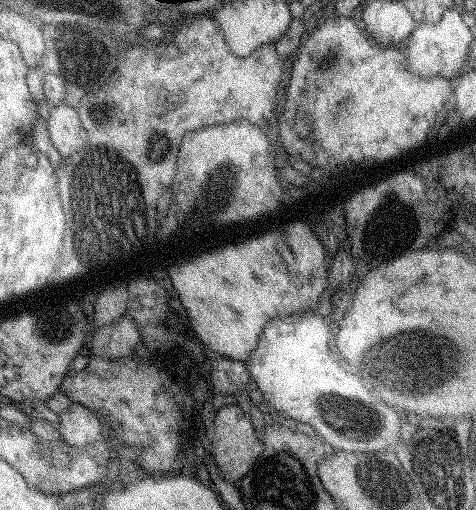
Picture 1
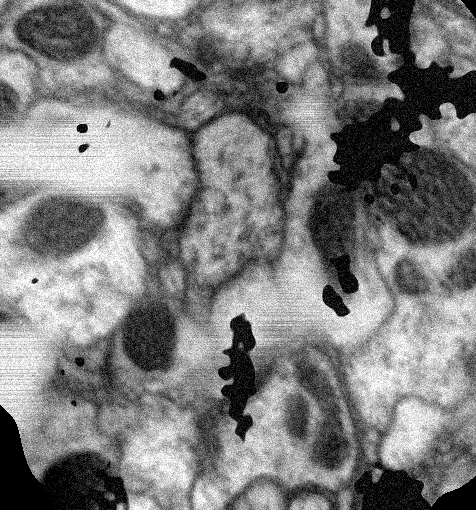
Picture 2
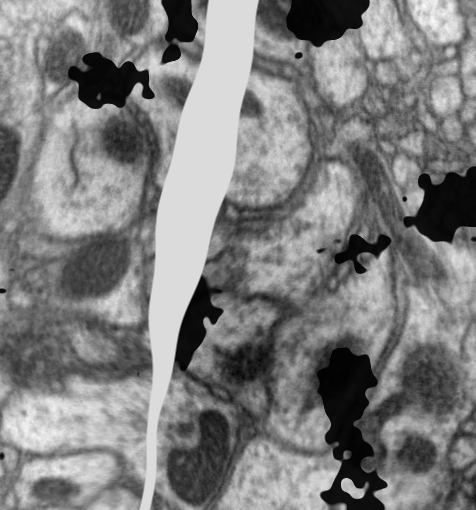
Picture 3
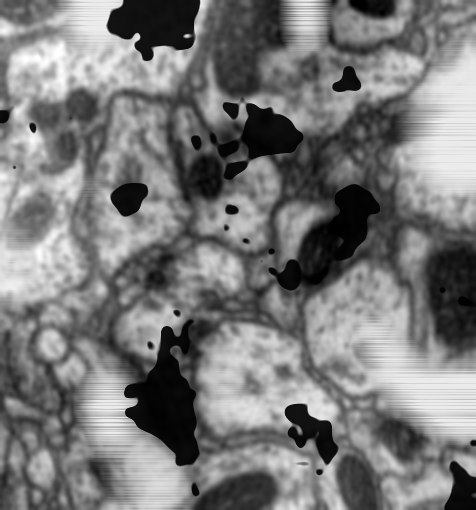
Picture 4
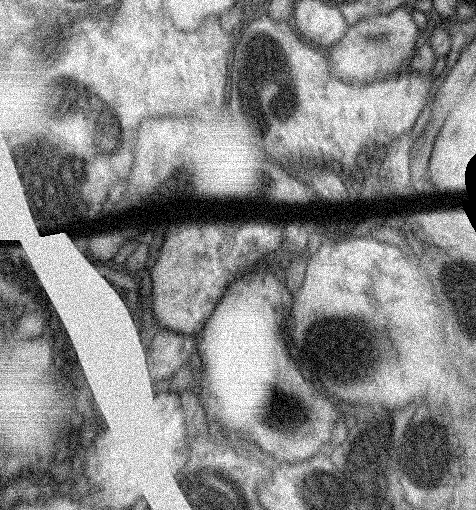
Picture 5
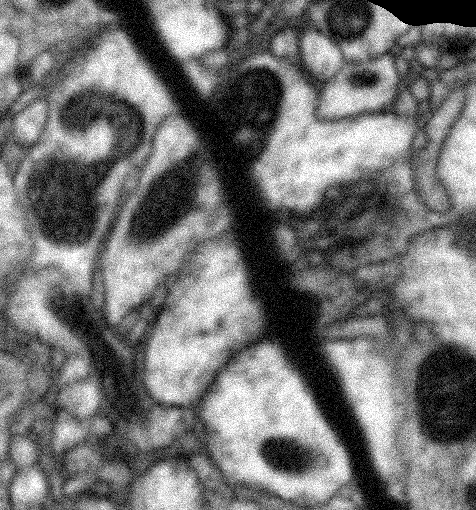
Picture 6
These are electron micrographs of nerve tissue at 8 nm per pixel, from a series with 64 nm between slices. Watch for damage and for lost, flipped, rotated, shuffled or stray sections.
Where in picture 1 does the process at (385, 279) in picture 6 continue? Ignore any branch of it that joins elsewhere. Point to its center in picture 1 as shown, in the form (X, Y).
(468, 177)

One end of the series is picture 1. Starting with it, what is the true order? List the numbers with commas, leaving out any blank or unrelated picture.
1, 2, 5, 6, 3, 4

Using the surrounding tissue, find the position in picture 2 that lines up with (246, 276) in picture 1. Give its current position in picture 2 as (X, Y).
(231, 199)

